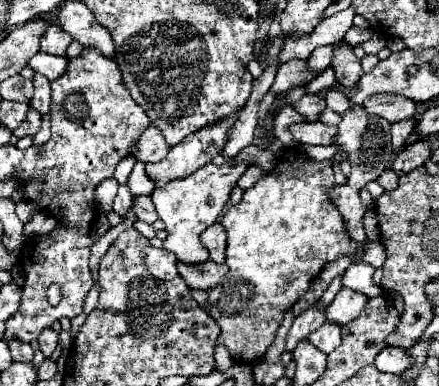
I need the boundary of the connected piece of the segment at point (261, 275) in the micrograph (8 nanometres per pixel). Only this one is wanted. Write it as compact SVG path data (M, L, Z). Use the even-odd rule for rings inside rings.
M285 150L281 158L285 160L267 172L253 188L245 190L241 202L231 206L221 218L221 224L227 230L225 264L229 266L229 272L217 286L213 286L213 290L207 290L207 304L201 306L201 310L207 310L221 328L217 346L225 346L235 362L251 364L259 360L273 342L283 312L307 292L311 280L323 270L323 266L341 254L359 256L363 246L351 240L343 216L329 200L327 190L335 184L331 162L315 162L305 152L297 150Z

